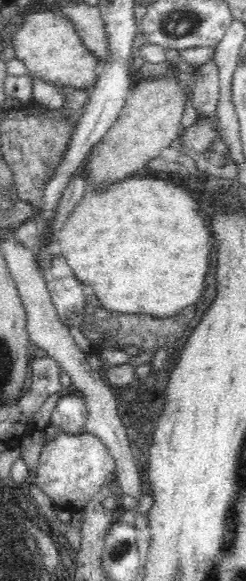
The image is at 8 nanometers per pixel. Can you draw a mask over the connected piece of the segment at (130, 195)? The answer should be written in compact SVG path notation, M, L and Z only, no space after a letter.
M152 174L134 175L122 180L116 180L115 183L108 184L104 188L92 188L72 208L72 212L68 215L68 220L64 221L64 226L62 226L60 234L58 234L57 251L66 259L73 270L71 276L80 281L82 285L92 287L95 298L99 300L99 303L106 310L126 314L147 314L154 318L174 316L182 308L186 308L190 304L196 304L196 300L200 299L207 286L206 274L208 274L209 266L212 265L211 236L208 231L205 214L202 212L202 204L198 203L198 201L197 198L184 189L181 183L155 179Z

